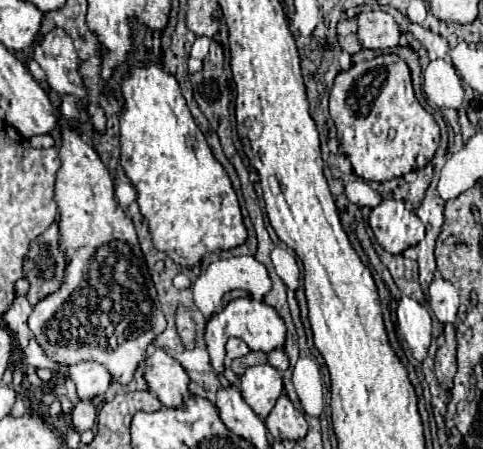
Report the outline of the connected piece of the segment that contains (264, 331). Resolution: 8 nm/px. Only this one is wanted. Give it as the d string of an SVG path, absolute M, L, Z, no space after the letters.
M251 297L233 299L221 313L213 315L209 319L207 327L205 327L205 341L207 341L207 349L209 349L213 371L217 375L223 375L227 339L237 337L237 339L243 339L251 351L269 353L269 351L279 349L279 347L285 345L285 333L287 333L287 329L285 329L283 319L275 313L275 309L271 309L263 301L257 301L257 299L251 299Z

